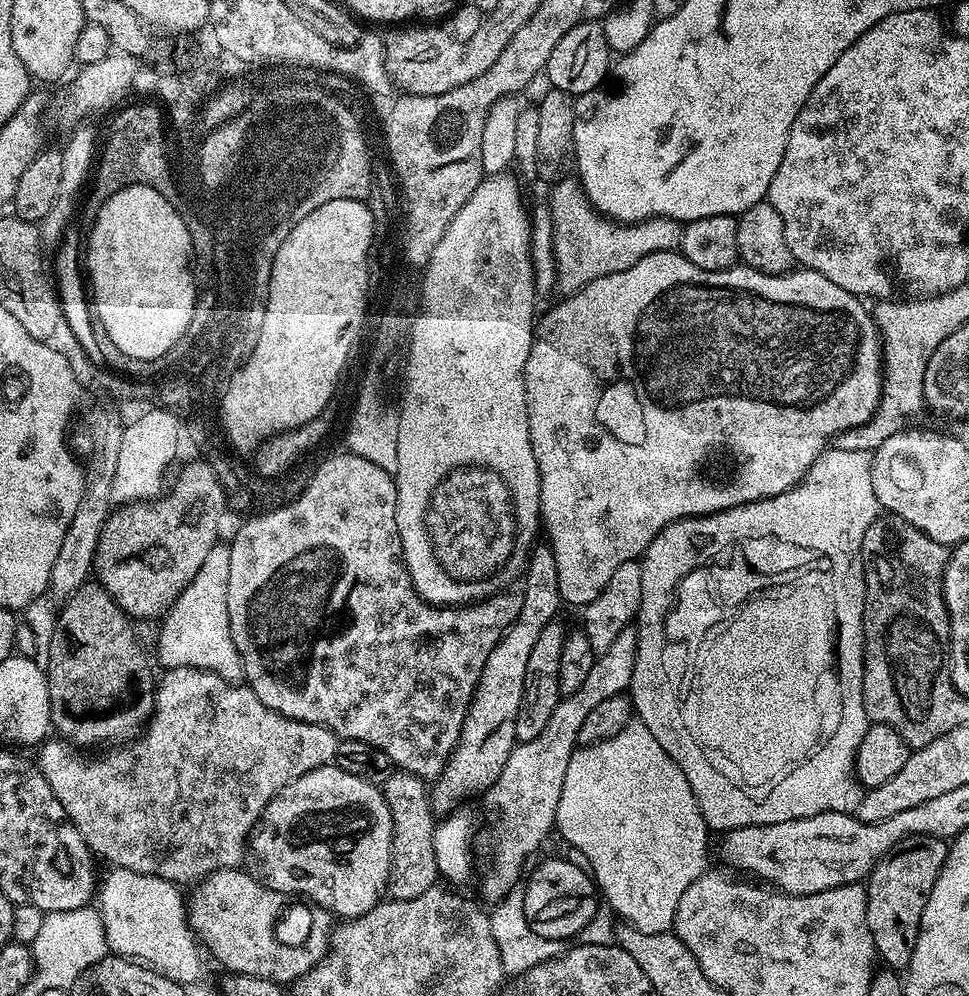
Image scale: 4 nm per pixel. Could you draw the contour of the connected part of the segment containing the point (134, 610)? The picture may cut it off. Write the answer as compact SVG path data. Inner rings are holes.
M196 465L184 472L184 481L168 500L160 504L145 505L133 502L121 504L108 514L108 521L100 527L100 537L96 547L94 576L100 587L105 588L120 609L129 618L152 620L163 617L172 603L186 590L194 578L195 570L203 560L212 543L215 532L216 512L219 511L220 490L212 479L212 473Z

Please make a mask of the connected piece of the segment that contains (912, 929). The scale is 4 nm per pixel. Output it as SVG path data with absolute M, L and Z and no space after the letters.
M909 836L876 863L876 869L866 881L866 918L876 955L893 970L908 969L910 958L914 958L922 914L930 890L934 890L934 882L938 882L938 874L948 857L948 845L949 841L939 836Z

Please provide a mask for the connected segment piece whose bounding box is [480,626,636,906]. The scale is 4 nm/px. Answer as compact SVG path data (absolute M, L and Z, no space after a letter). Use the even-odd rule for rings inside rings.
M629 626L614 638L614 643L610 650L599 653L596 660L590 666L590 674L574 694L560 699L558 706L554 706L554 714L550 714L550 722L546 722L546 727L542 729L542 734L538 738L530 738L530 742L525 744L517 743L512 749L510 758L506 758L506 766L502 766L502 774L493 782L491 788L487 789L488 804L497 812L496 821L488 828L488 869L484 872L484 877L480 880L480 892L489 900L489 905L499 904L505 896L511 894L525 875L524 863L528 860L528 855L552 834L556 822L556 811L558 810L558 798L562 798L562 782L566 782L566 766L570 766L570 758L576 751L578 745L578 730L582 730L582 721L590 715L590 710L594 710L606 698L614 698L629 691L634 674L634 658L636 657L636 629Z

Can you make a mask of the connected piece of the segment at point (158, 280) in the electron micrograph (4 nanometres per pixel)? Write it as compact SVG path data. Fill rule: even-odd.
M145 184L120 188L101 208L95 209L92 233L86 236L86 276L90 281L90 300L102 320L110 342L135 360L157 360L190 325L196 306L198 285L190 267L193 255L190 234L174 206L159 192Z

